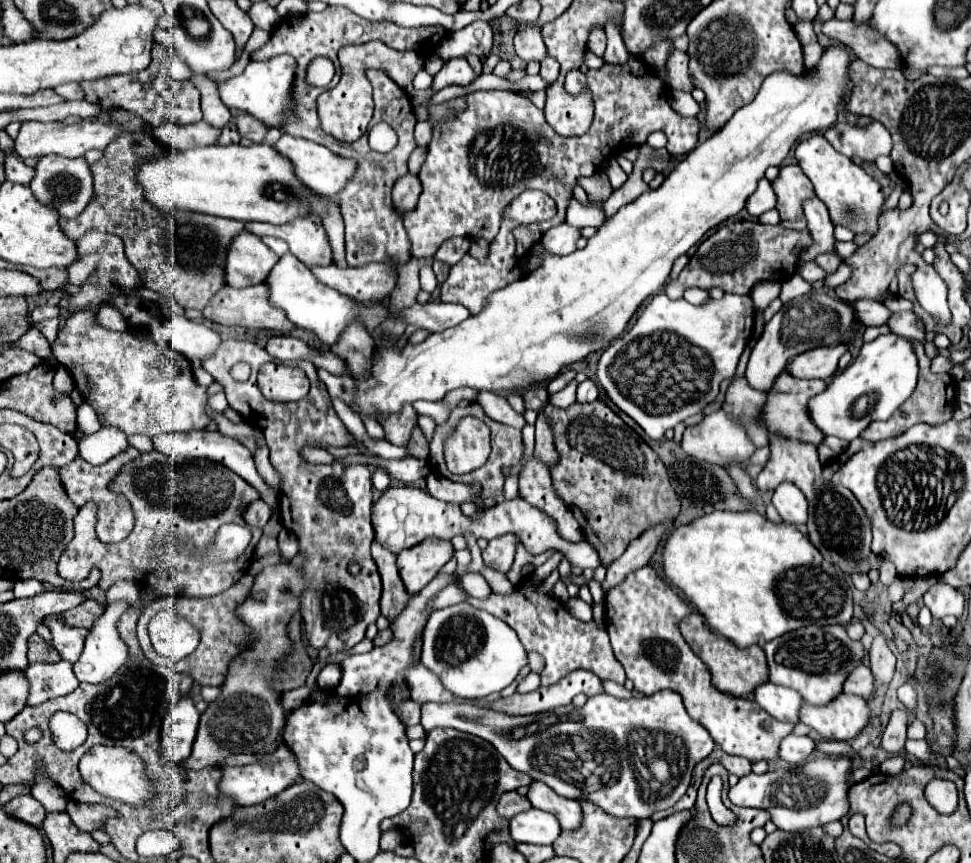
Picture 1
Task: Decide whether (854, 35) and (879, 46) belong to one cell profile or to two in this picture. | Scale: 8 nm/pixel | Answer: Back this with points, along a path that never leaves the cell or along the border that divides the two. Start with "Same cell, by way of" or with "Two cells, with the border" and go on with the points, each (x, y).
Same cell, by way of (867, 42)

